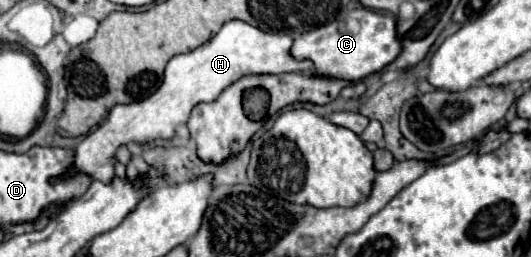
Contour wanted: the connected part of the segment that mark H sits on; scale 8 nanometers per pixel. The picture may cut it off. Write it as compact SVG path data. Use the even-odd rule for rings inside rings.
M244 21L224 23L222 29L204 45L196 47L190 53L176 55L170 59L164 73L164 83L154 95L138 103L116 105L110 111L108 121L104 121L98 129L90 131L82 139L82 143L76 147L74 169L92 175L98 181L108 183L114 177L114 163L116 163L114 153L120 145L130 141L146 143L158 137L172 139L176 133L176 125L188 121L194 105L214 101L222 93L222 89L226 89L226 85L232 85L242 75L252 75L252 73L280 75L280 73L292 73L292 71L298 71L298 73L312 71L314 63L310 59L292 57L290 53L292 43L294 43L292 35L266 33Z

